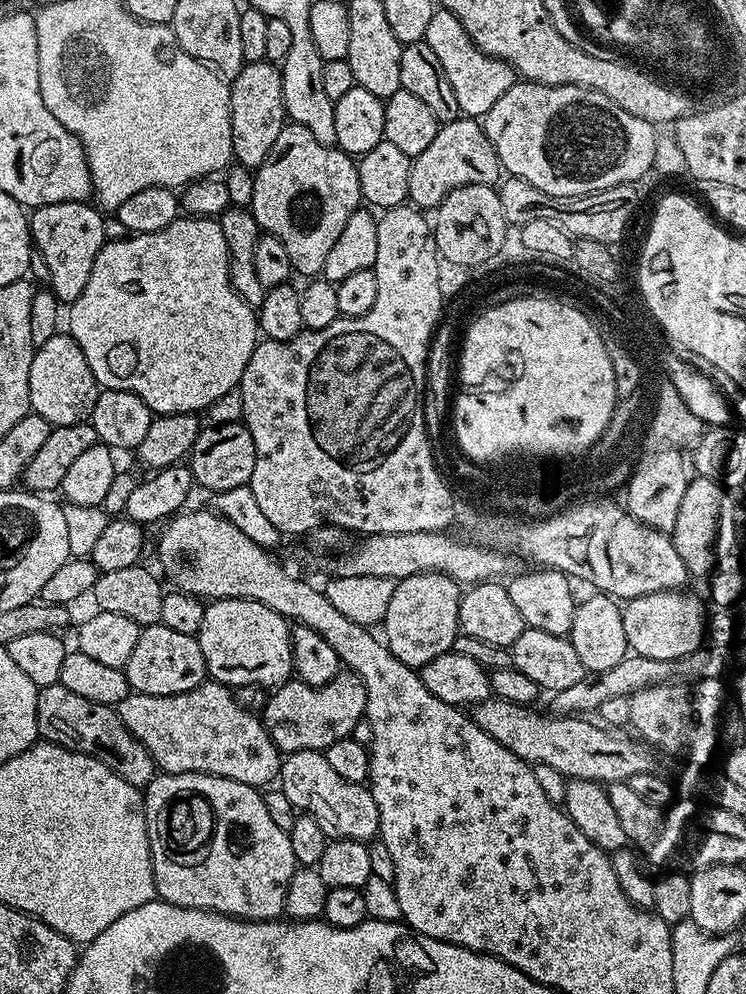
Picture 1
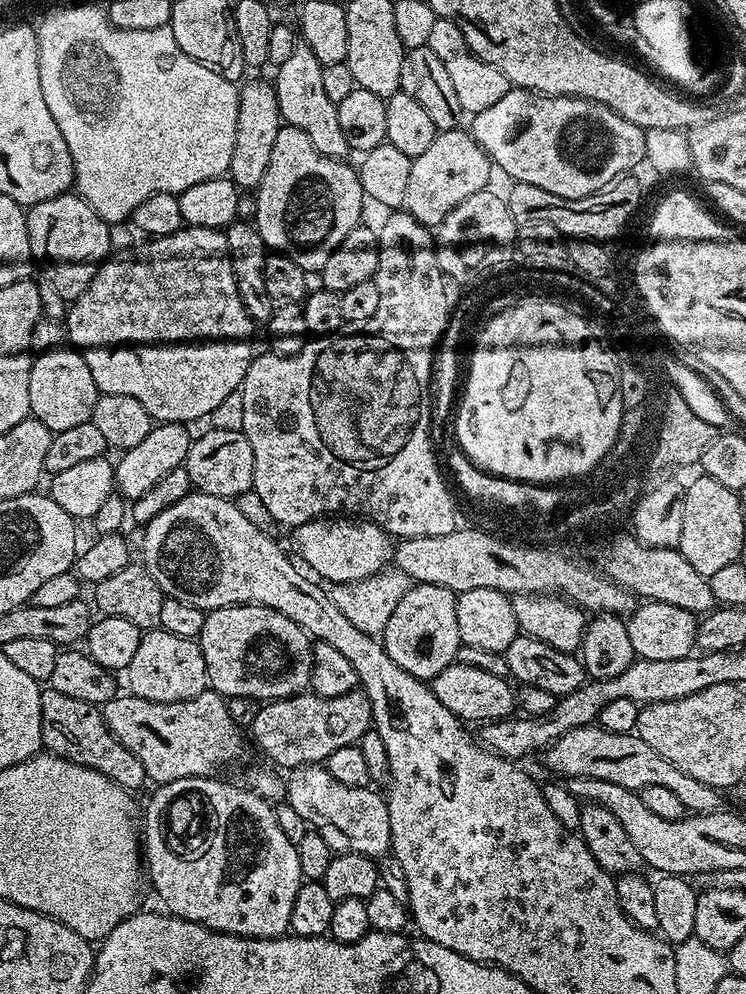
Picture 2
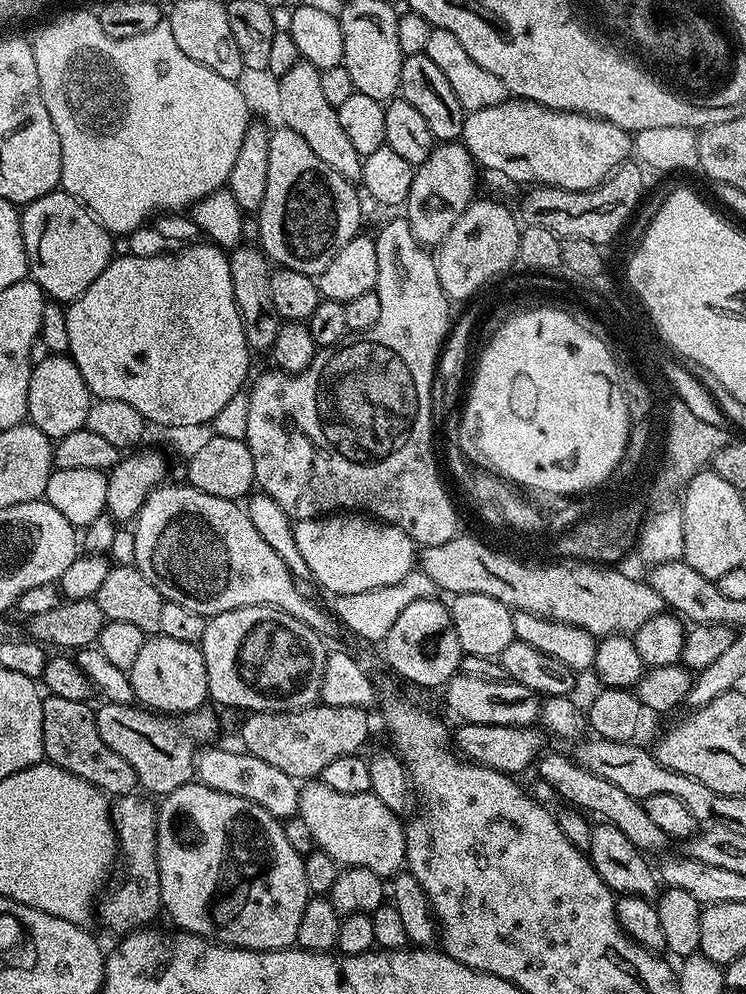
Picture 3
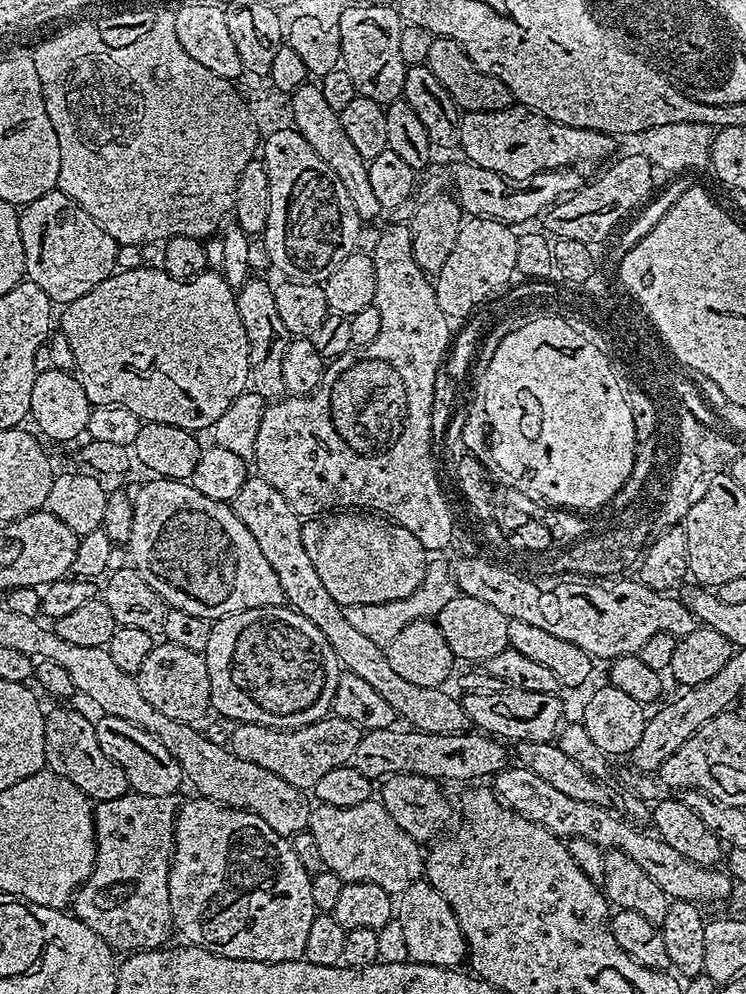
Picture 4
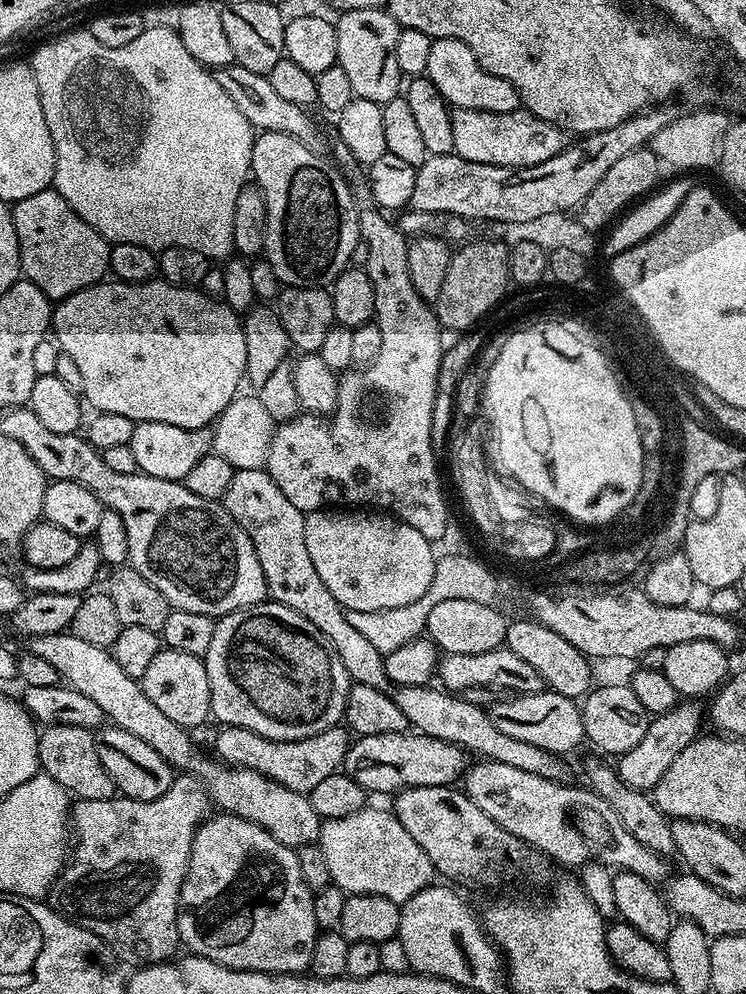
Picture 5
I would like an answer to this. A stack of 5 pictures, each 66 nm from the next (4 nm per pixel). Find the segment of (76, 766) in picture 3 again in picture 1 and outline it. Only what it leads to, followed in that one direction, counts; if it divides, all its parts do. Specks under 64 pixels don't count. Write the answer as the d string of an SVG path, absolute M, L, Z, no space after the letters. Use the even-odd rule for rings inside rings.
M51 684L40 689L38 694L38 730L47 743L69 748L72 752L81 752L101 760L114 770L130 786L138 789L148 787L158 774L156 763L152 760L150 750L126 730L122 718L111 704L90 702L90 698L81 698L61 684Z

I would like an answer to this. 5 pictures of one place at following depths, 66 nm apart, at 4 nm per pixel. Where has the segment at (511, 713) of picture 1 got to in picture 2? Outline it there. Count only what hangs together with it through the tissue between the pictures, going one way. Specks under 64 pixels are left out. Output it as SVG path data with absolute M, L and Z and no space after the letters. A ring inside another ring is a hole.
M595 723L587 724L560 736L553 744L549 744L547 748L543 749L542 756L544 756L545 766L550 771L557 772L556 776L560 778L581 776L591 780L614 782L617 786L626 786L633 790L639 790L646 786L666 786L666 790L674 790L678 802L682 802L682 806L692 814L714 814L725 807L724 800L720 797L723 795L717 789L711 788L706 782L698 782L698 778L690 778L690 774L678 770L678 766L674 766L674 762L666 762L666 758L662 758L662 754L658 754L658 750L646 746L646 742L642 742L642 738L632 732L614 734Z

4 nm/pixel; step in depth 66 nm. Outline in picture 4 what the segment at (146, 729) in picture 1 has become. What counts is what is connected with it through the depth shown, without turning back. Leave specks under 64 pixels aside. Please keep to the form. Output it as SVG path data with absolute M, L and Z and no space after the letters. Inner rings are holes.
M100 714L95 717L94 723L98 746L102 746L106 758L114 758L114 762L122 766L131 791L151 796L170 796L177 791L175 788L182 784L178 762L172 758L170 750L166 750L166 746L154 738L154 734L134 726L134 722L126 722L126 718Z

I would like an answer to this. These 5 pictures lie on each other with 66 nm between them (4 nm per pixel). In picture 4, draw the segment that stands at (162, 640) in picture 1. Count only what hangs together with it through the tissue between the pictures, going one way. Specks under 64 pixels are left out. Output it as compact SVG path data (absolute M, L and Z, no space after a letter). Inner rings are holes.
M167 642L153 643L150 654L146 654L142 666L134 675L138 682L138 690L142 690L146 702L150 702L150 706L154 706L158 714L166 714L166 718L192 724L204 711L209 711L212 702L210 674L203 655L199 652Z

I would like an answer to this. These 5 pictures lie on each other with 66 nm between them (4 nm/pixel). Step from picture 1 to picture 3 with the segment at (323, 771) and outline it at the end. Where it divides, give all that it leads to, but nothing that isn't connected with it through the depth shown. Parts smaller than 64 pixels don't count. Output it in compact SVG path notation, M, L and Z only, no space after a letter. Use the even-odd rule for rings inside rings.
M316 778L300 788L298 815L310 826L315 847L344 868L365 868L382 878L392 878L405 867L405 827L401 817L394 815L373 792L338 794L338 790L330 790Z

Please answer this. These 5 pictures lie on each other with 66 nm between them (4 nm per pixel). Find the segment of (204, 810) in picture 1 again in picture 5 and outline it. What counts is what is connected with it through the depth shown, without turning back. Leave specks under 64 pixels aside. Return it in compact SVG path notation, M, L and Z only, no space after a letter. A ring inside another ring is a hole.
M231 814L209 815L197 827L192 843L192 853L188 859L188 872L184 875L182 890L180 891L180 913L176 921L180 931L180 939L185 945L189 944L191 951L202 958L210 958L227 968L237 968L243 972L271 972L273 974L304 974L309 971L314 954L314 942L318 935L316 919L314 918L314 892L306 886L302 878L302 870L298 870L298 858L295 851L287 844L278 842L262 826L258 826L253 820L247 820L241 816Z

